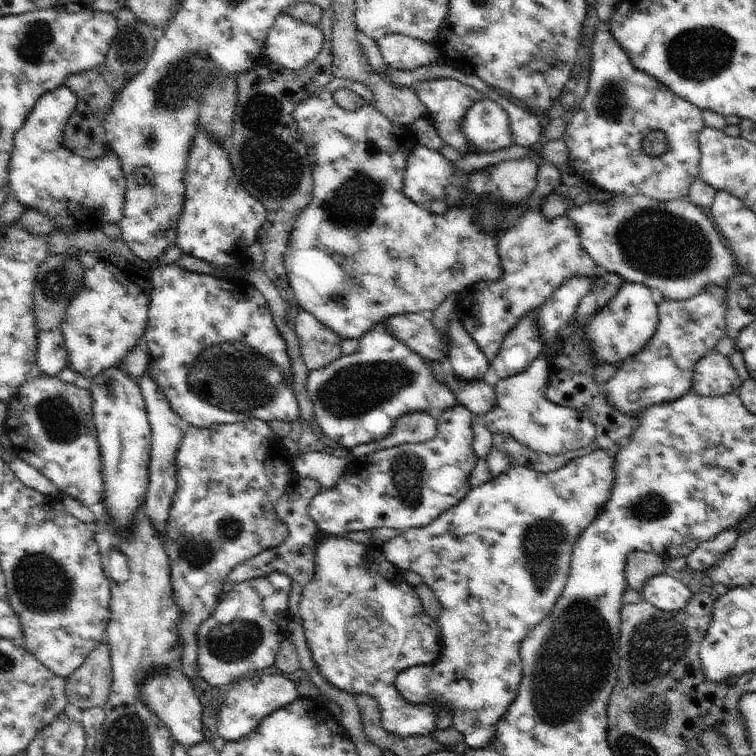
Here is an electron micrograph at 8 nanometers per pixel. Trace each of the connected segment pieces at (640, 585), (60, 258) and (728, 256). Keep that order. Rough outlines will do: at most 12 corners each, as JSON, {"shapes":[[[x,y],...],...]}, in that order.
{"shapes":[[[632,552],[626,560],[628,587],[642,591],[669,571],[655,553]],[[76,248],[38,268],[32,294],[38,331],[57,331],[84,287]],[[645,195],[571,205],[604,272],[693,298],[742,273],[707,211]]]}

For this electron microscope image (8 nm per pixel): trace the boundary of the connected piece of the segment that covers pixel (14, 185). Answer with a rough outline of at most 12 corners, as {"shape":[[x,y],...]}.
{"shape":[[44,94],[14,138],[7,190],[64,232],[123,218],[116,154],[65,146],[77,106]]}

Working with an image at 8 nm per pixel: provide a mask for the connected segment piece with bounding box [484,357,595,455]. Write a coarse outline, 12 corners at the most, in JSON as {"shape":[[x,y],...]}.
{"shape":[[550,362],[500,379],[487,430],[531,450],[590,446],[595,423],[545,398]]}

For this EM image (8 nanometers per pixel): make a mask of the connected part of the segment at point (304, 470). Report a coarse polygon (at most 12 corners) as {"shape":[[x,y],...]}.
{"shape":[[319,451],[294,458],[297,478],[311,477],[329,490],[354,459]]}

